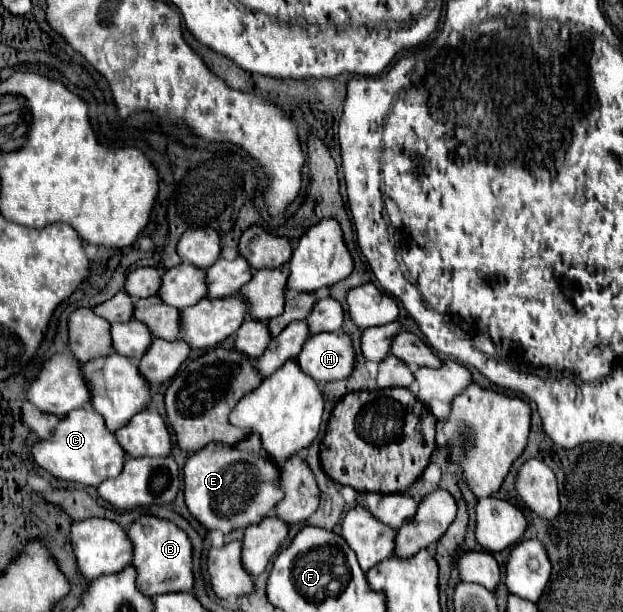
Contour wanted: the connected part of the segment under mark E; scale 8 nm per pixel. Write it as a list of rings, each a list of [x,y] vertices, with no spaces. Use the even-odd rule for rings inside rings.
[[[251,434],[233,446],[213,442],[201,448],[199,452],[193,452],[183,468],[183,480],[185,480],[185,504],[189,512],[207,530],[221,530],[225,534],[235,528],[247,528],[251,524],[261,522],[267,514],[275,510],[277,502],[281,502],[283,496],[283,490],[279,486],[279,466],[277,462],[273,462],[273,458],[267,456],[261,438],[257,434]]]

